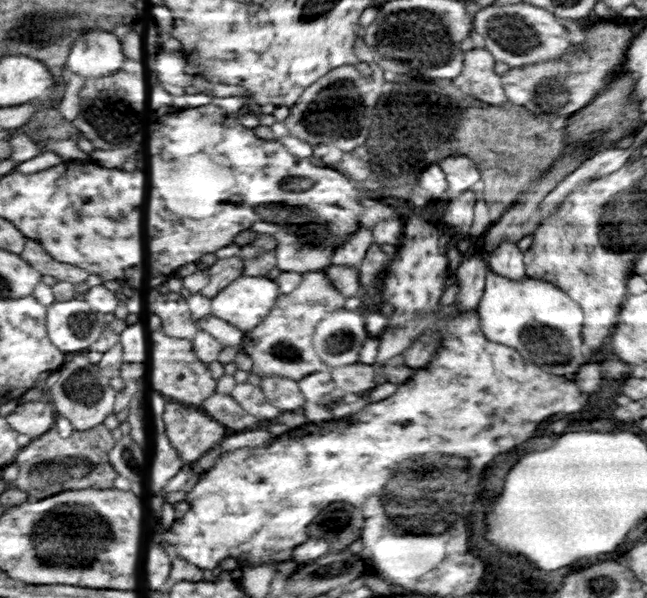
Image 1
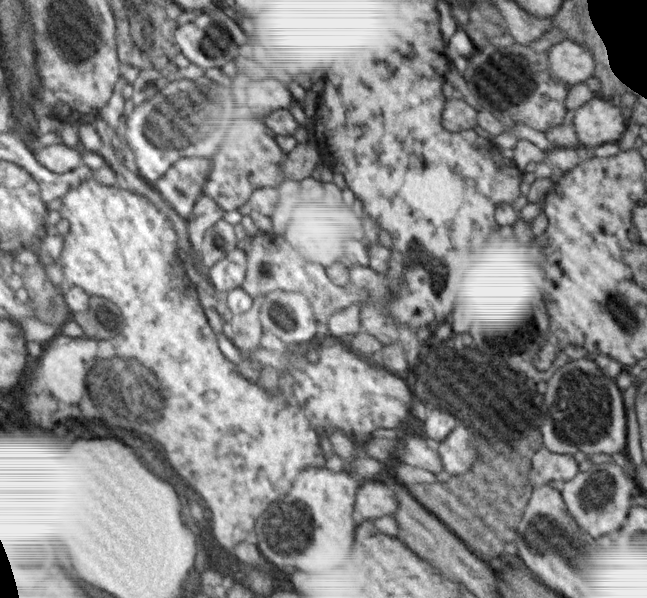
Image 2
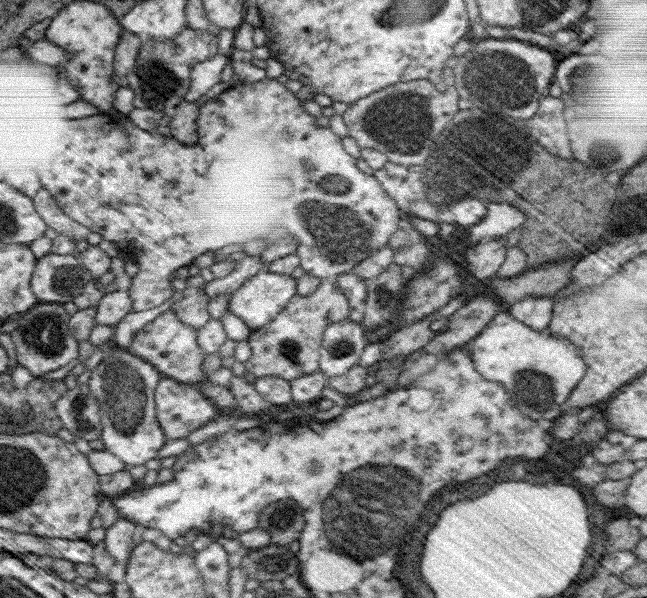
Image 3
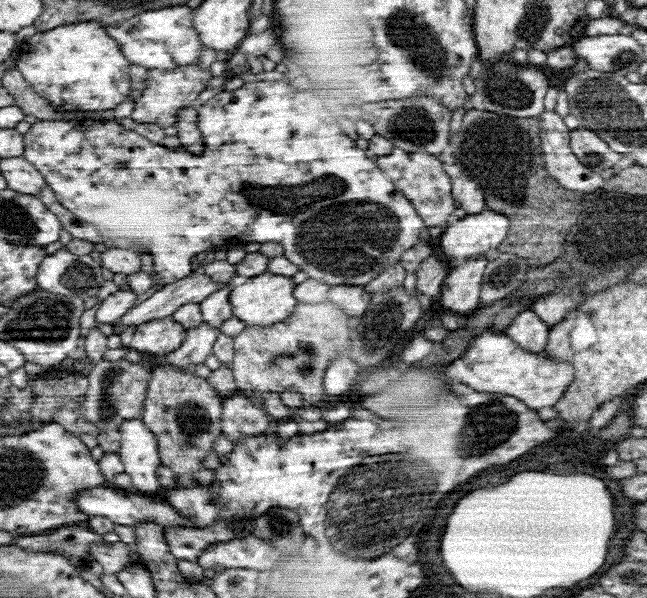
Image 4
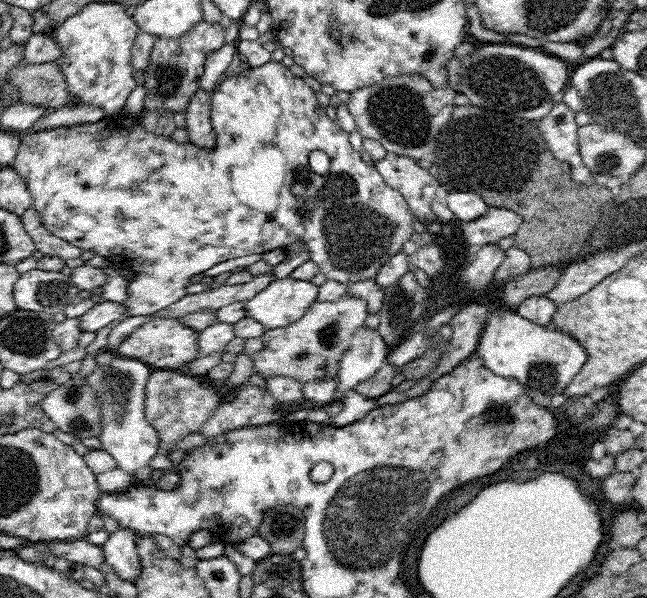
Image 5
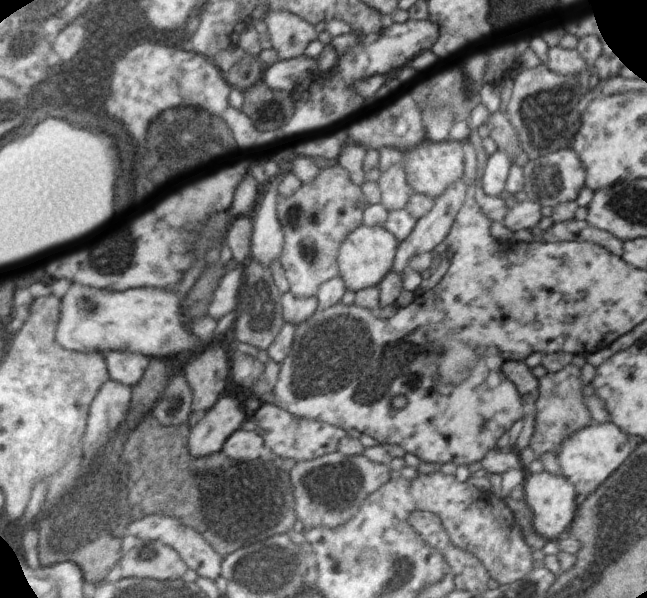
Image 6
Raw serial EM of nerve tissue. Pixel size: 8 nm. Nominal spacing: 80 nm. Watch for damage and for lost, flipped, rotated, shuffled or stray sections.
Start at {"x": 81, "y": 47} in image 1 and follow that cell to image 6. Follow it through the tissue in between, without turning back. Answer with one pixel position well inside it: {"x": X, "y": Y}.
{"x": 588, "y": 456}

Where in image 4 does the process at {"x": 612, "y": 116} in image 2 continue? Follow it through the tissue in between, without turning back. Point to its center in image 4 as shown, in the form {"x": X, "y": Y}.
{"x": 222, "y": 17}

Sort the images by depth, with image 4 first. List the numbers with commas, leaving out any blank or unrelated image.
4, 6, 5, 3, 1, 2

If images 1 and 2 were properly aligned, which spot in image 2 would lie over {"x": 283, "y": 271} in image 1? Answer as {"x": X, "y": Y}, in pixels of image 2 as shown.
{"x": 347, "y": 272}

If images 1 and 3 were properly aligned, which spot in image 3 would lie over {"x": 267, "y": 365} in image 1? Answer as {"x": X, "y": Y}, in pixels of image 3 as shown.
{"x": 265, "y": 359}

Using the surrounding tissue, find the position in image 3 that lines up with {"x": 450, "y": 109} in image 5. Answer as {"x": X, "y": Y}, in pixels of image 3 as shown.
{"x": 453, "y": 113}

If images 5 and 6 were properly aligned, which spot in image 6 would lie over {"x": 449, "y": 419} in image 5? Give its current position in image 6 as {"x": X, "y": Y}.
{"x": 157, "y": 231}

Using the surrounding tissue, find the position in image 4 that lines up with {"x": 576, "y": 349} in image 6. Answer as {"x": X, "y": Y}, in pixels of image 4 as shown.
{"x": 122, "y": 130}

